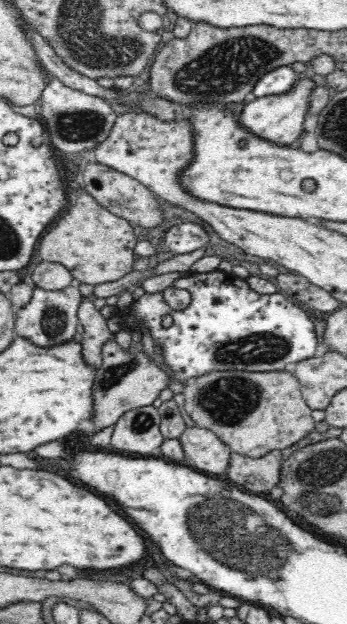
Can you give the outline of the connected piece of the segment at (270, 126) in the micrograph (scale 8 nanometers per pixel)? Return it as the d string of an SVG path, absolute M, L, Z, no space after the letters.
M308 72L301 75L296 84L293 84L293 87L288 92L279 95L250 98L244 106L241 116L239 116L239 122L247 130L265 140L270 140L281 146L291 144L304 131L303 121L305 120L305 115L308 113L315 86L317 86L315 78L313 78L311 72Z

